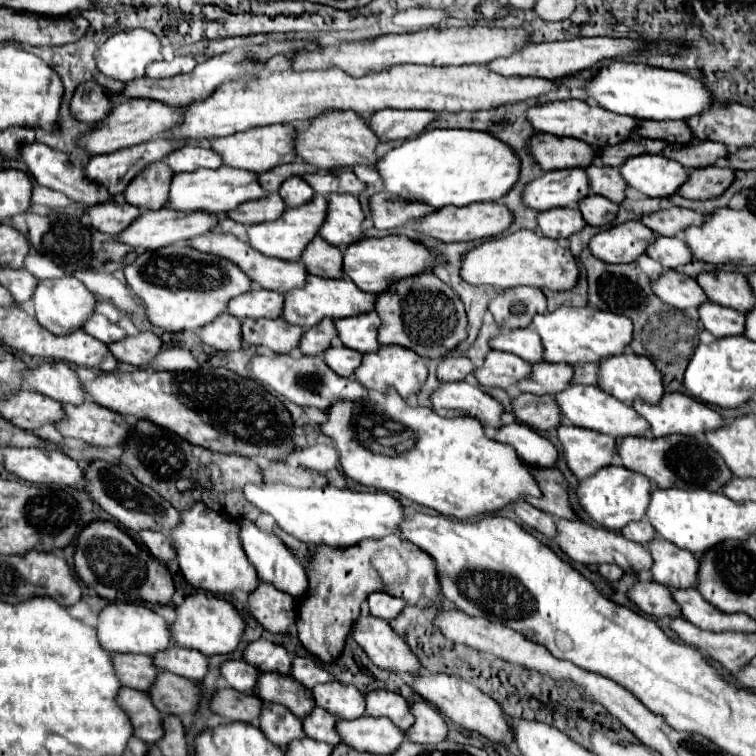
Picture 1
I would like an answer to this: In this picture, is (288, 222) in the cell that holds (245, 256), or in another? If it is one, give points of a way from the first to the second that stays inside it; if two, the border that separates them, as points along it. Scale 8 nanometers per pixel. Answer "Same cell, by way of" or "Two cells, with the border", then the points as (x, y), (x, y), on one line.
Two cells, with the border (248, 241), (249, 245), (252, 246), (253, 249), (258, 250), (258, 252), (261, 252), (266, 256), (281, 258), (282, 260), (299, 261)

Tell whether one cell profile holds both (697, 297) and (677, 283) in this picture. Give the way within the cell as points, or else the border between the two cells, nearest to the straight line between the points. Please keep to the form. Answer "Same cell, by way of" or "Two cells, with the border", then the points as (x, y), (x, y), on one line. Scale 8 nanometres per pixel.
Same cell, by way of (685, 289)

